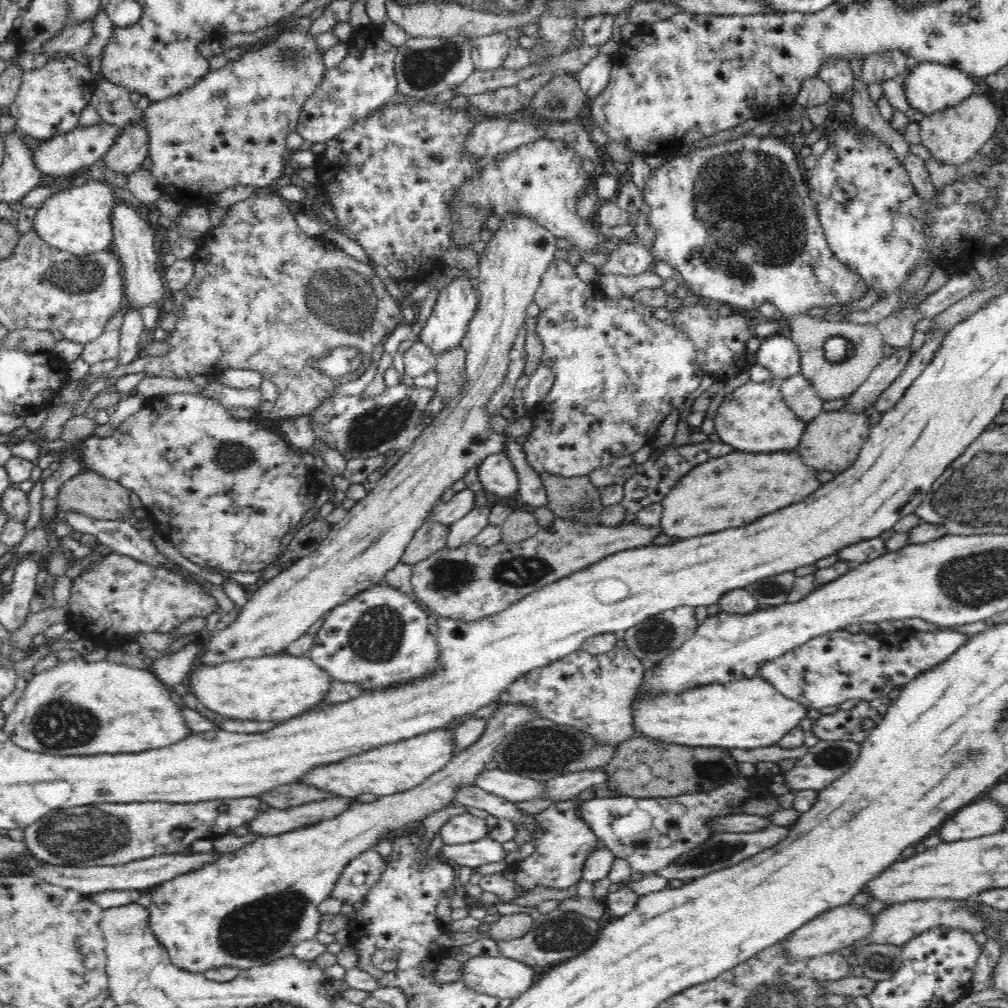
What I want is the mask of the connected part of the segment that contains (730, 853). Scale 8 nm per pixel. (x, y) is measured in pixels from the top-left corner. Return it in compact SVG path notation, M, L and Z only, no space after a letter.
M770 824L770 826L766 826L766 828L762 828L762 830L756 832L714 832L714 836L710 836L706 842L698 844L698 846L696 846L694 850L690 850L690 852L684 852L684 854L678 856L674 862L666 865L666 868L656 870L656 872L653 873L668 878L668 880L672 880L673 878L678 878L678 880L700 878L711 872L718 872L723 868L730 868L735 864L740 864L743 860L766 850L766 848L772 848L772 846L780 844L780 842L788 836L788 833L789 829L787 826L778 826L776 824Z

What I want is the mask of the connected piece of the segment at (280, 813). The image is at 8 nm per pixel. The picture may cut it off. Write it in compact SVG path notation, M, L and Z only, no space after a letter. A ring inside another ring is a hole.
M340 797L308 802L308 804L285 809L269 807L265 811L260 811L246 825L249 827L248 833L258 833L260 836L280 835L284 832L292 832L296 828L312 826L326 818L336 818L338 814L342 814L344 810L348 810L348 806L356 802L356 798Z

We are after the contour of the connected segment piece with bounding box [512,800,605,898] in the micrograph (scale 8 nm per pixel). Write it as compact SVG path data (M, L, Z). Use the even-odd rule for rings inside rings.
M572 800L559 801L549 808L538 813L535 818L535 826L531 832L531 842L534 845L534 852L512 866L516 879L513 883L521 890L520 898L524 898L535 886L558 888L568 890L582 880L582 870L586 864L586 858L598 848L605 846L596 833L588 827L584 819L578 815L580 801Z

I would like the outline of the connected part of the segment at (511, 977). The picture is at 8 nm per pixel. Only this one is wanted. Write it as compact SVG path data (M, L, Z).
M502 955L472 957L462 967L464 974L460 981L475 992L498 999L518 999L536 981L533 967Z

